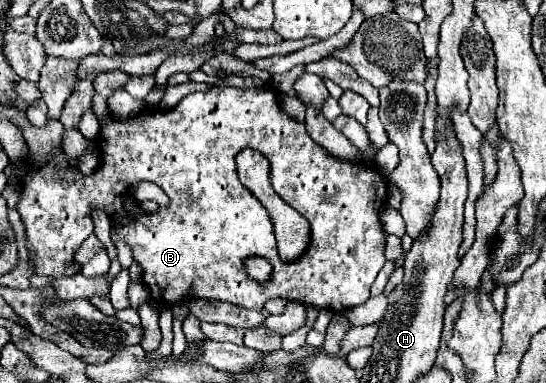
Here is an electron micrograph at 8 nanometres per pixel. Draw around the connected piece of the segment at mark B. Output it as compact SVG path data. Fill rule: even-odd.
M209 88L207 92L195 92L195 94L189 94L185 96L175 108L171 110L163 110L163 108L151 108L151 106L145 106L139 114L131 116L131 118L115 118L109 110L107 114L103 116L103 122L101 122L101 132L99 132L99 152L101 152L101 164L99 168L89 174L89 176L83 176L79 170L75 170L65 152L61 148L53 150L53 156L45 162L45 164L31 164L29 170L25 172L25 176L21 178L21 198L17 202L17 212L21 216L21 222L25 224L25 236L27 236L27 246L29 246L29 262L33 264L35 268L35 274L37 276L47 276L47 278L63 278L63 276L75 276L79 272L79 264L75 262L75 252L79 250L79 246L83 244L83 240L93 234L93 220L91 220L91 212L93 210L103 210L111 222L113 222L113 232L117 236L117 240L123 240L125 244L131 246L133 250L133 260L143 268L143 284L149 288L151 292L151 298L153 302L161 304L161 306L175 306L187 298L203 298L203 300L221 300L221 302L231 302L231 304L237 304L237 306L243 306L243 308L249 308L249 310L261 310L263 304L271 298L283 298L283 300L299 300L301 304L307 304L307 306L317 306L317 308L329 308L333 312L343 312L347 308L353 308L353 306L359 306L363 304L367 298L369 298L369 288L373 284L373 280L377 278L379 270L383 268L385 264L385 234L383 234L383 228L381 228L381 222L379 222L379 214L381 210L385 208L387 204L387 184L381 176L381 172L377 170L377 166L369 166L367 162L357 162L357 166L353 162L347 162L347 160L341 160L341 158L335 158L331 156L325 148L321 148L319 144L315 144L311 140L311 136L307 134L305 130L305 124L299 122L299 120L293 120L291 116L287 116L283 112L283 108L279 106L279 100L277 100L277 92L271 90L271 88ZM243 148L253 148L257 152L261 152L271 168L269 168L269 180L271 180L271 186L273 190L291 206L295 208L299 214L303 214L309 224L311 224L311 242L307 246L307 252L303 252L297 260L293 262L283 262L277 254L277 240L275 240L275 234L273 234L273 222L265 210L265 206L239 182L237 178L237 168L235 168L235 156L243 150ZM139 182L155 182L163 188L163 192L169 196L171 204L169 208L161 208L157 212L147 212L139 206L139 202L131 196L131 190L135 184ZM253 256L261 256L265 260L271 262L271 276L269 276L269 282L265 284L265 288L257 288L257 280L249 278L245 274L245 258L253 258Z

